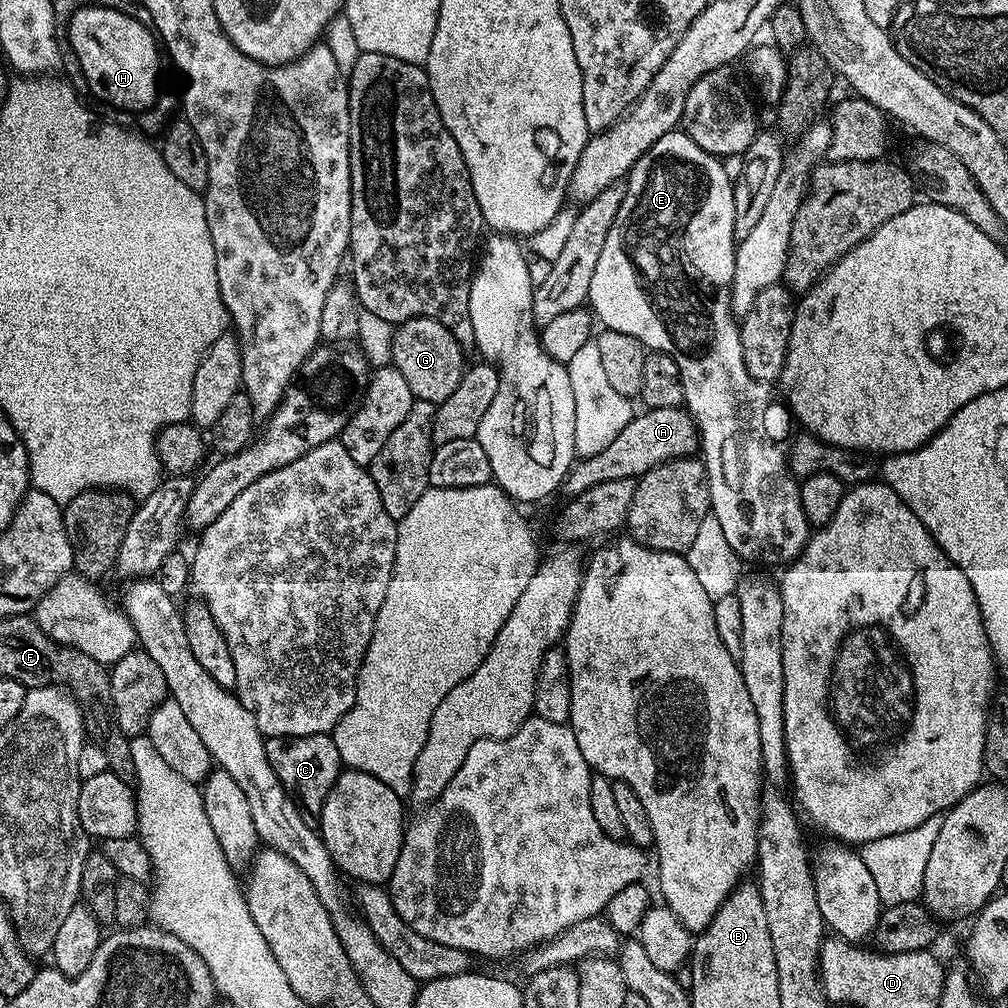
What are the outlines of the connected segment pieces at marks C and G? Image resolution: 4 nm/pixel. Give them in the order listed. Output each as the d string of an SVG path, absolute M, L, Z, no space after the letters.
M331 735L269 736L265 739L264 745L266 758L270 758L270 766L274 766L280 785L291 796L306 826L319 829L326 794L330 794L334 782L342 771L338 746L334 746Z
M413 315L405 320L408 321L392 333L392 364L406 378L415 399L435 405L446 402L464 377L465 349L460 347L452 331L434 318Z

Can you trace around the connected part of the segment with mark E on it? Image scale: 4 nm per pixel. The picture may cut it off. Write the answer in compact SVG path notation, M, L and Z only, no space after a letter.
M682 130L667 132L638 158L638 162L632 167L626 177L628 189L622 198L622 206L618 206L618 218L614 218L614 226L610 226L610 234L606 234L606 246L602 246L602 255L598 258L598 266L594 270L594 279L590 281L587 303L594 313L597 321L610 330L618 330L618 334L630 334L630 338L638 338L645 349L661 352L674 362L678 362L678 370L684 387L683 407L687 409L696 424L699 433L699 455L708 475L708 484L711 494L711 511L721 523L722 534L730 548L740 556L741 561L758 562L760 564L787 565L795 560L803 552L810 535L810 525L802 510L800 485L797 477L793 476L788 468L788 454L790 451L789 440L793 435L794 417L787 403L780 402L775 408L772 405L772 384L763 384L755 380L746 370L746 364L742 358L742 338L737 317L732 315L732 283L734 282L734 258L736 257L737 241L734 238L734 181L728 176L723 163L717 157L706 154L694 138L690 138Z

